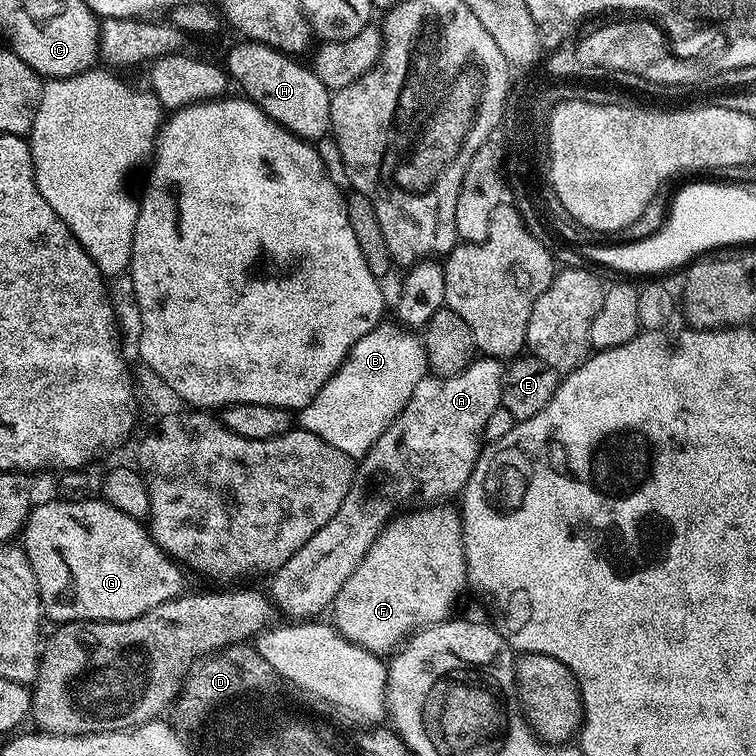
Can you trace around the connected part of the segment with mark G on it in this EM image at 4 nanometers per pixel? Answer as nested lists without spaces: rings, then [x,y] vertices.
[[[100,498],[55,499],[48,500],[45,504],[37,503],[29,512],[22,529],[22,547],[34,570],[40,606],[47,619],[49,616],[55,622],[133,620],[146,614],[163,600],[175,600],[185,591],[185,573],[171,557],[164,555],[164,551],[155,544],[151,532],[141,521],[122,514],[122,510],[104,503]]]

